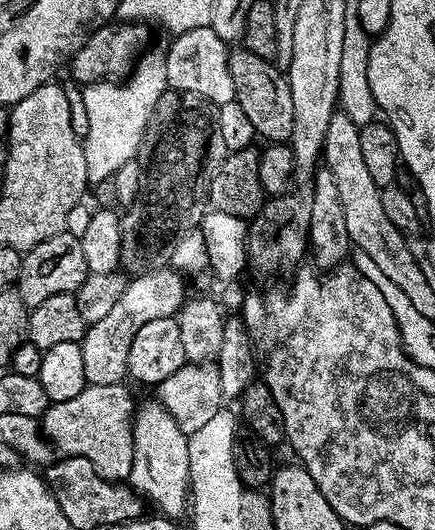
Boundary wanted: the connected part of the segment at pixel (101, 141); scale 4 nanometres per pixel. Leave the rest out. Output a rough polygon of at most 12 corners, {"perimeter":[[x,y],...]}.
{"perimeter":[[144,50],[126,81],[82,88],[88,184],[136,158],[167,56]]}

